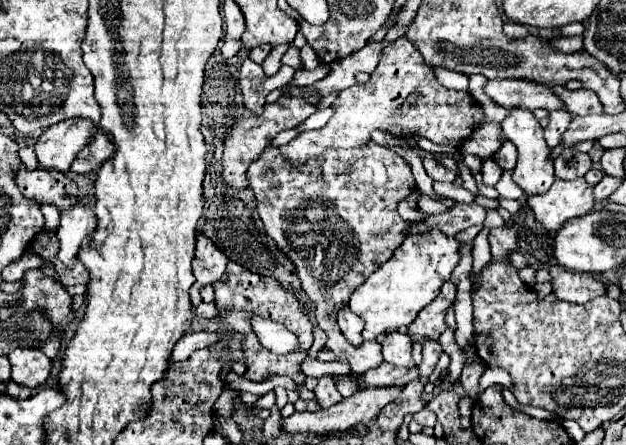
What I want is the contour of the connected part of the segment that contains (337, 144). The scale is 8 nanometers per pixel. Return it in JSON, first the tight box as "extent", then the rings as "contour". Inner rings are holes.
{"extent":[279,37,483,167],"contour":[[[401,37],[401,39],[397,39],[397,41],[393,41],[393,43],[389,43],[389,45],[383,47],[379,65],[377,65],[375,71],[371,73],[369,81],[367,81],[367,83],[361,83],[361,85],[353,85],[353,87],[349,87],[349,89],[343,89],[343,91],[337,95],[337,99],[335,99],[335,103],[331,105],[331,109],[333,109],[333,115],[331,115],[329,123],[327,123],[323,129],[303,131],[303,133],[299,133],[293,141],[289,141],[287,145],[281,145],[281,147],[279,147],[279,153],[281,153],[283,157],[287,157],[287,161],[289,161],[291,165],[301,167],[301,165],[305,165],[311,157],[321,155],[325,149],[357,149],[357,147],[363,147],[363,145],[367,145],[367,143],[371,141],[371,133],[375,130],[387,131],[387,133],[393,133],[393,135],[397,135],[397,137],[401,137],[401,135],[407,137],[407,135],[413,135],[413,133],[419,131],[419,137],[427,137],[427,139],[431,139],[431,141],[437,143],[437,145],[461,143],[463,139],[471,137],[471,133],[473,133],[473,129],[475,129],[475,125],[477,125],[475,119],[473,119],[473,109],[483,111],[483,105],[477,103],[469,93],[463,93],[463,91],[457,93],[457,91],[441,87],[439,81],[437,81],[435,75],[433,75],[433,69],[431,69],[429,65],[425,65],[421,53],[417,53],[417,49],[415,49],[405,37]],[[413,91],[419,95],[419,99],[415,101],[413,109],[409,111],[409,123],[407,123],[407,119],[399,119],[399,121],[395,119],[395,123],[393,123],[391,119],[387,119],[390,117],[392,111],[399,106],[399,103],[407,97],[407,93],[413,93]]]}

